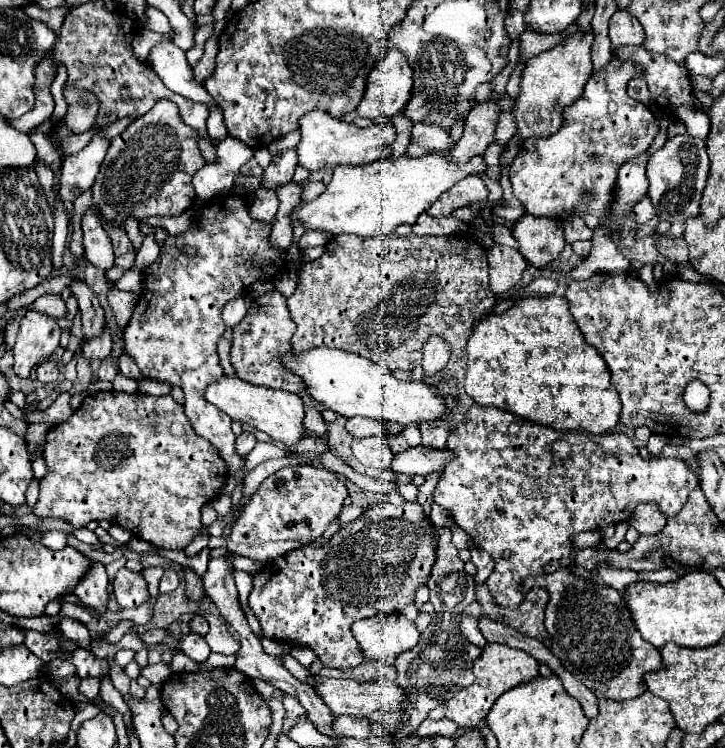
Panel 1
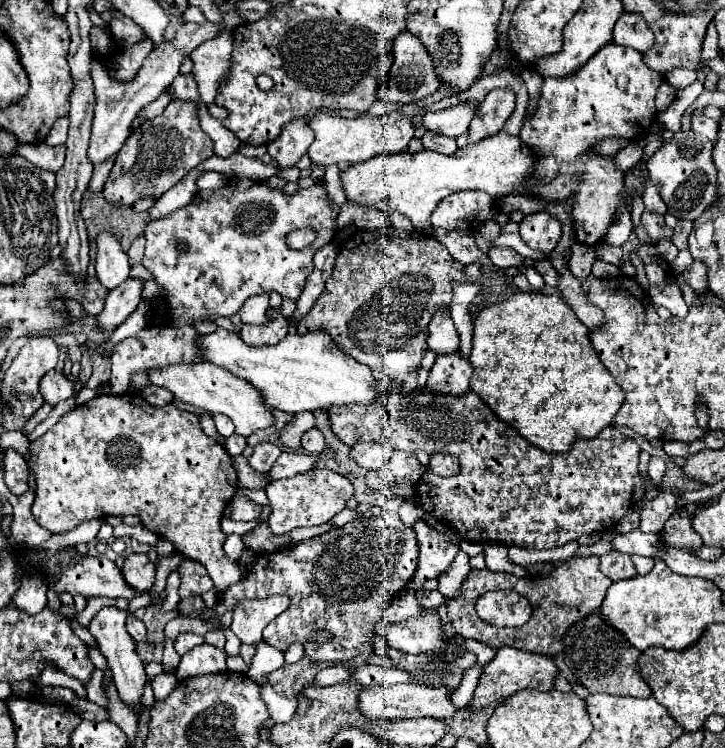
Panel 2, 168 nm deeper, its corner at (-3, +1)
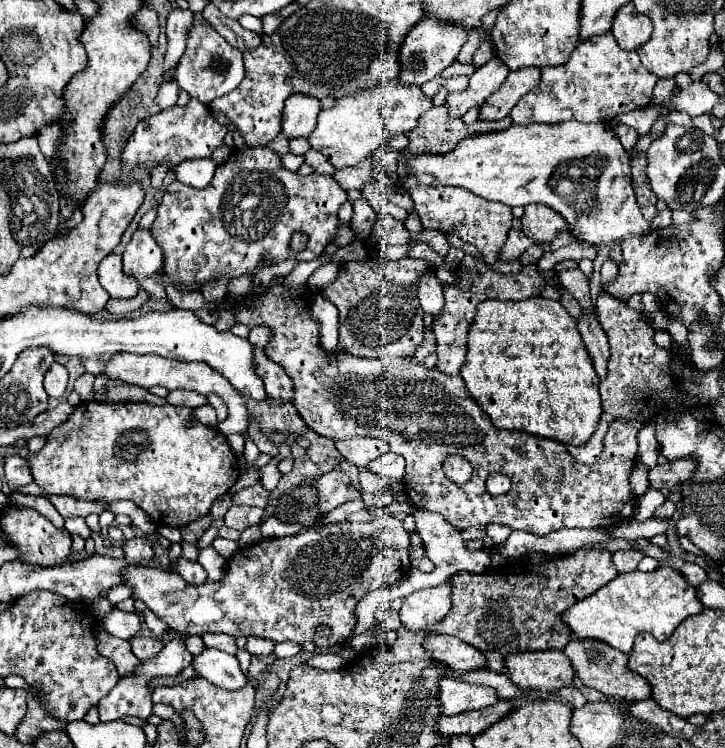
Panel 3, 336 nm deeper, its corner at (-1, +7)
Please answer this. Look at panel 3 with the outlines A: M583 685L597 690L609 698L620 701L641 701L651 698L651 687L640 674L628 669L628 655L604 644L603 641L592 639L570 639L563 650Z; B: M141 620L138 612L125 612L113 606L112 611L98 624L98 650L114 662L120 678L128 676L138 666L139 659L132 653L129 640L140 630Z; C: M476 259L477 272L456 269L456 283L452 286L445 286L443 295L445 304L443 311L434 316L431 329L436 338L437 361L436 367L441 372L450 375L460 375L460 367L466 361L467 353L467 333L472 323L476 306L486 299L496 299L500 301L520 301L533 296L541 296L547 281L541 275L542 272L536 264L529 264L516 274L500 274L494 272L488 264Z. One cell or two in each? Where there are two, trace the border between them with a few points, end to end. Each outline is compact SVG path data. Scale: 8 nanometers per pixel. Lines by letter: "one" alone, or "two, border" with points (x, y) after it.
A: one
B: two, border (99, 624), (105, 631), (128, 641)
C: one

